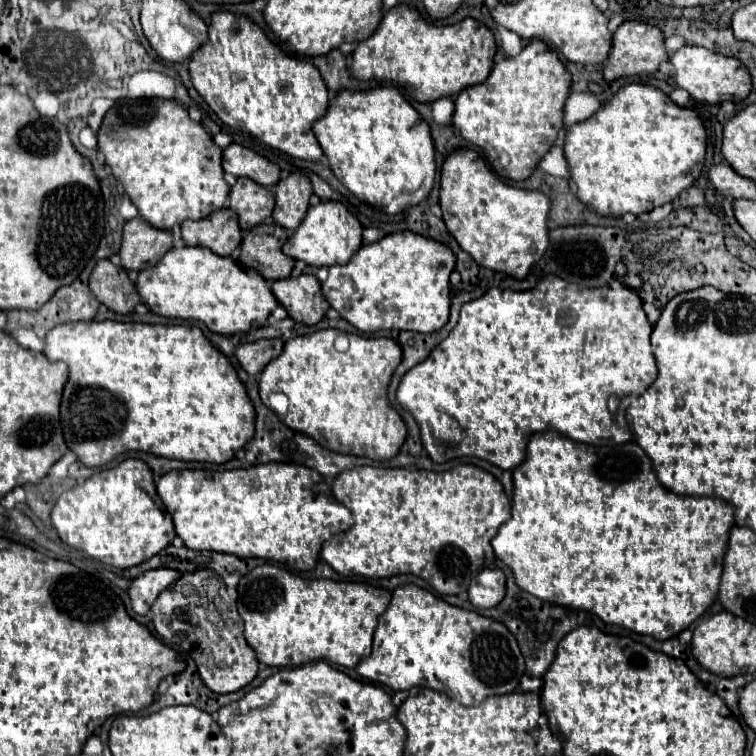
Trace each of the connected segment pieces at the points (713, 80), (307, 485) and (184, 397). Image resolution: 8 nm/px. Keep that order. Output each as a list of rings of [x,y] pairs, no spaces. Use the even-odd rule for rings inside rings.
[[[684,46],[670,58],[670,62],[676,66],[676,74],[674,74],[676,84],[688,90],[690,96],[698,102],[708,102],[708,104],[720,104],[724,100],[740,102],[746,100],[752,90],[752,78],[748,74],[748,68],[736,58],[726,58],[706,48]]]
[[[260,464],[246,470],[204,472],[184,470],[166,472],[158,480],[158,496],[174,520],[176,534],[192,550],[214,550],[234,554],[240,558],[264,558],[286,564],[290,570],[308,572],[316,566],[320,546],[334,534],[340,534],[352,526],[352,514],[346,506],[328,494],[330,486],[316,470],[308,470],[300,464]]]
[[[102,320],[102,322],[66,322],[58,324],[46,334],[46,348],[44,354],[50,362],[62,360],[70,368],[70,378],[62,394],[62,406],[60,406],[60,416],[62,416],[62,428],[64,428],[64,438],[66,444],[72,452],[76,452],[78,460],[84,466],[104,466],[122,452],[150,452],[156,456],[164,458],[174,458],[174,460],[186,460],[186,462],[210,462],[210,464],[224,464],[234,458],[234,454],[246,446],[248,440],[252,440],[254,434],[254,420],[256,412],[252,406],[252,400],[246,392],[246,386],[240,382],[232,362],[212,346],[212,342],[202,334],[200,328],[188,326],[188,324],[176,324],[176,326],[164,326],[164,324],[142,324],[142,322],[118,322],[118,320]]]

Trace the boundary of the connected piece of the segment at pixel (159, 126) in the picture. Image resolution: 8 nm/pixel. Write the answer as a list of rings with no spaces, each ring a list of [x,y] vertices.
[[[146,98],[146,100],[120,100],[104,116],[98,132],[98,150],[104,154],[112,174],[124,186],[124,192],[136,204],[140,216],[160,230],[170,230],[184,220],[200,220],[208,214],[222,210],[228,198],[230,186],[224,180],[222,148],[218,148],[212,136],[200,122],[190,120],[188,110],[176,100]]]

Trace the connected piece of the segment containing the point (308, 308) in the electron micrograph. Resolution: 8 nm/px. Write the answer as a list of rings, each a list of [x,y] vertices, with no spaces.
[[[302,274],[298,278],[276,280],[272,292],[278,298],[278,302],[288,310],[288,316],[292,320],[308,326],[318,324],[330,308],[328,300],[322,294],[322,284],[316,276]]]

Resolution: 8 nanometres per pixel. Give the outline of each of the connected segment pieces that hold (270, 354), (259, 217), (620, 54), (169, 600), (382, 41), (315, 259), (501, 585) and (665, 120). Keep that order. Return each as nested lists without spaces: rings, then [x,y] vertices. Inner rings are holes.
[[[280,338],[258,340],[258,342],[250,342],[250,344],[240,344],[236,348],[236,358],[248,374],[258,376],[270,360],[274,360],[282,354],[282,348],[284,348],[284,342]]]
[[[238,178],[230,190],[230,208],[240,216],[244,232],[266,222],[274,210],[274,194],[248,178]]]
[[[624,22],[614,32],[612,40],[612,52],[608,60],[604,62],[604,78],[616,80],[620,76],[636,76],[636,74],[654,74],[660,68],[660,62],[668,60],[666,46],[664,46],[664,34],[660,28],[644,22]]]
[[[214,570],[186,572],[152,604],[156,632],[168,644],[178,644],[194,658],[204,684],[216,694],[230,694],[248,686],[258,674],[258,660],[244,638],[244,624],[236,602],[228,596],[222,578]]]
[[[398,4],[384,14],[376,32],[356,46],[352,54],[352,74],[358,80],[382,80],[402,86],[418,102],[436,102],[438,98],[456,96],[460,90],[484,82],[494,66],[496,50],[498,46],[492,30],[474,18],[464,18],[450,26],[434,26],[422,18],[416,6]]]
[[[334,200],[320,202],[316,206],[310,206],[304,222],[284,244],[284,254],[292,256],[294,260],[302,260],[310,266],[330,268],[332,264],[346,264],[362,246],[362,230],[364,228],[358,218],[348,212],[344,204]]]
[[[500,568],[482,570],[470,584],[468,596],[476,608],[494,608],[506,594],[506,576]]]
[[[626,84],[592,118],[566,130],[564,152],[572,182],[576,184],[576,196],[582,204],[600,216],[624,216],[628,212],[638,216],[672,202],[700,178],[706,160],[706,130],[692,108],[674,104],[662,90],[644,84]]]

